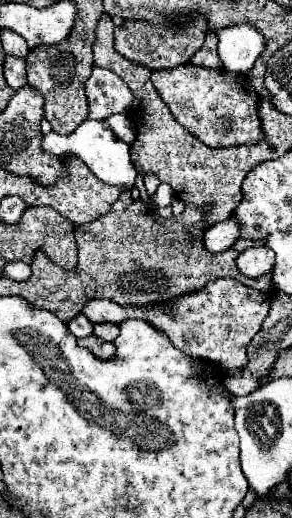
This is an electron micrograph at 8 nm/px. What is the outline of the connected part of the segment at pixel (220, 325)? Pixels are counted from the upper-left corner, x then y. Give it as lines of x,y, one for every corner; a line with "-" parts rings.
221,277
207,283
201,291
183,293
177,299
171,299
167,303
125,307
109,299
91,299
89,303
85,303
81,313
87,315
93,323
111,321
119,325
127,319
149,321
157,331
163,331
179,351
185,351
189,357
211,361
223,371
227,371
235,367
245,367
247,345
261,329
261,323
269,313
271,299
273,299
273,291
257,291
253,287
243,285
237,279

